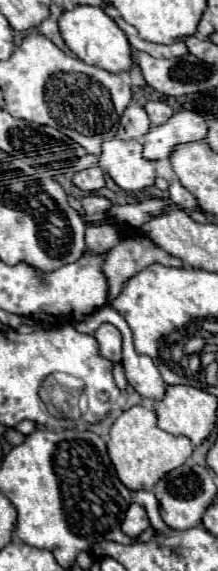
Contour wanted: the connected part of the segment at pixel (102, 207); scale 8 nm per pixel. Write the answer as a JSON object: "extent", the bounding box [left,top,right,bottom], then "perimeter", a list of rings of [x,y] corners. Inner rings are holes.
{"extent":[82,195,112,221],"perimeter":[[[86,195],[82,199],[82,207],[86,211],[86,219],[88,221],[112,221],[106,215],[106,209],[110,207],[110,201],[106,197],[100,195]]]}

